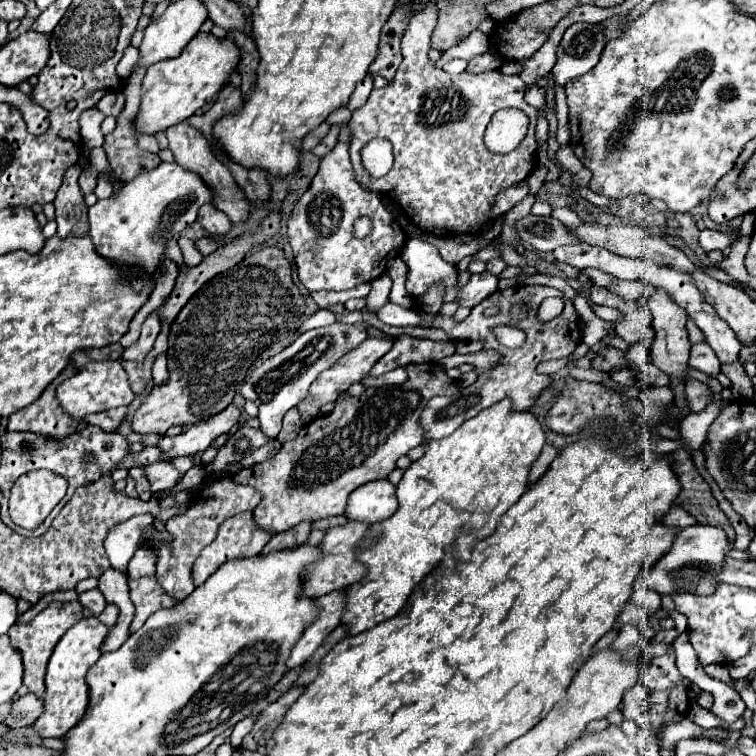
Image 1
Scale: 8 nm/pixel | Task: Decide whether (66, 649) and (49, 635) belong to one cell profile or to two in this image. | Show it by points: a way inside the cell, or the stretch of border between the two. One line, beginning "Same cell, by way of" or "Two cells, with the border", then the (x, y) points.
Two cells, with the border (44, 700), (48, 661), (64, 633), (84, 618)

